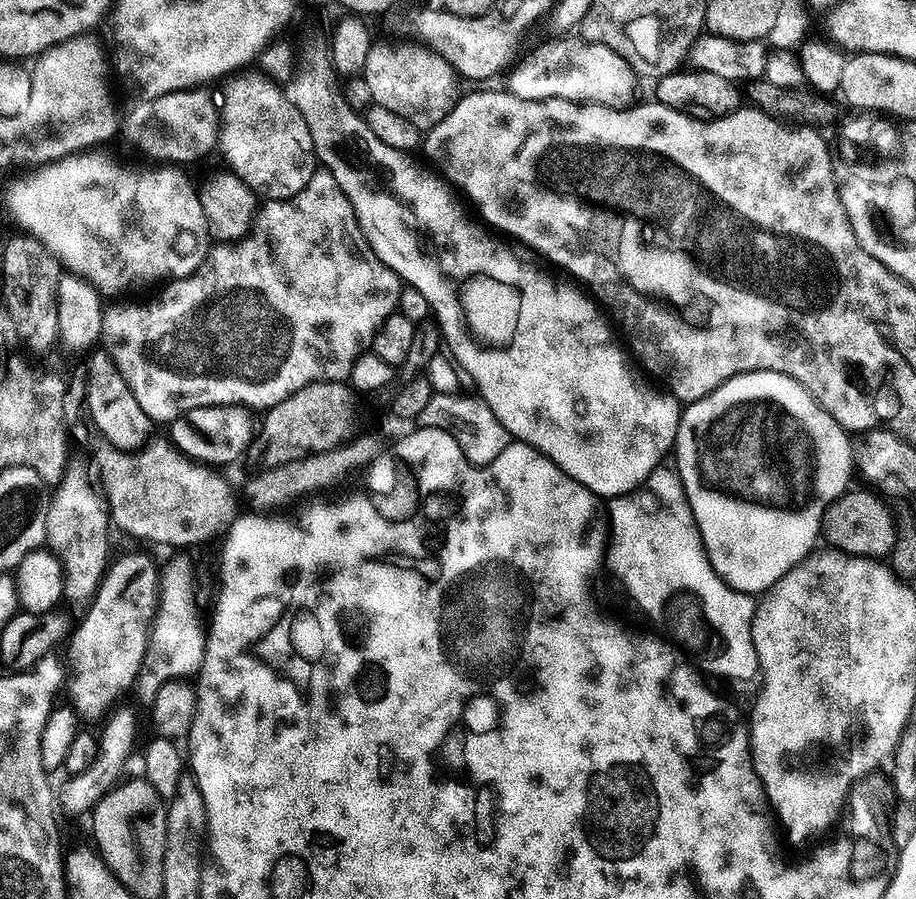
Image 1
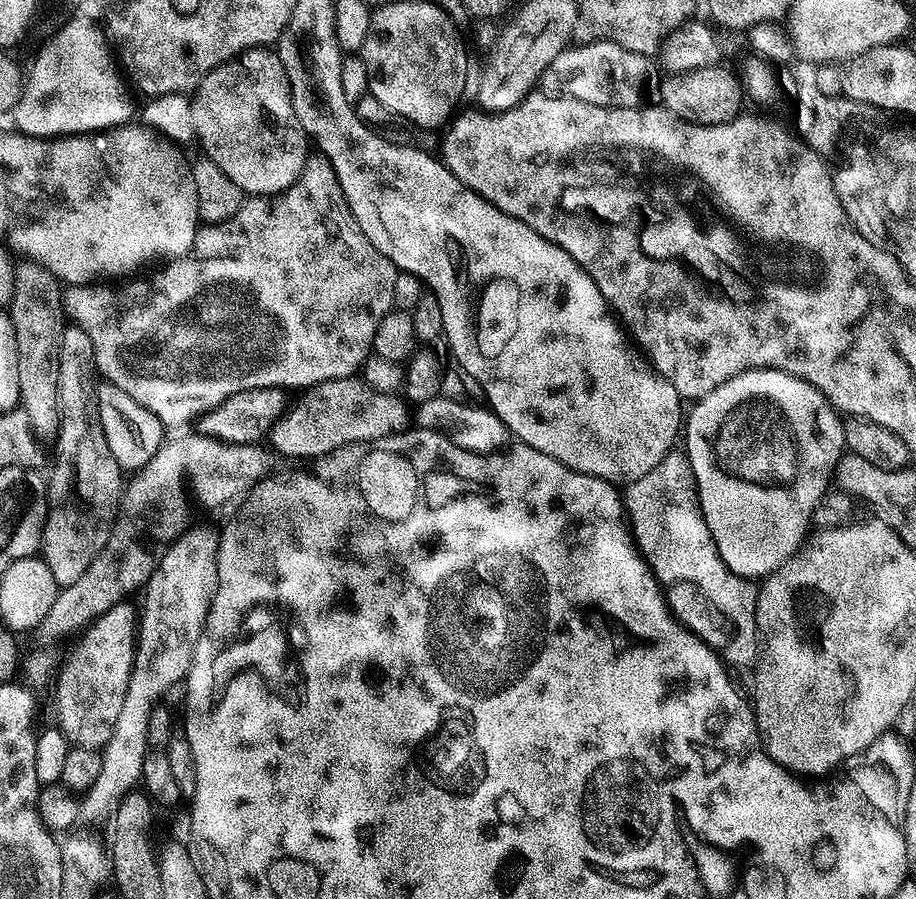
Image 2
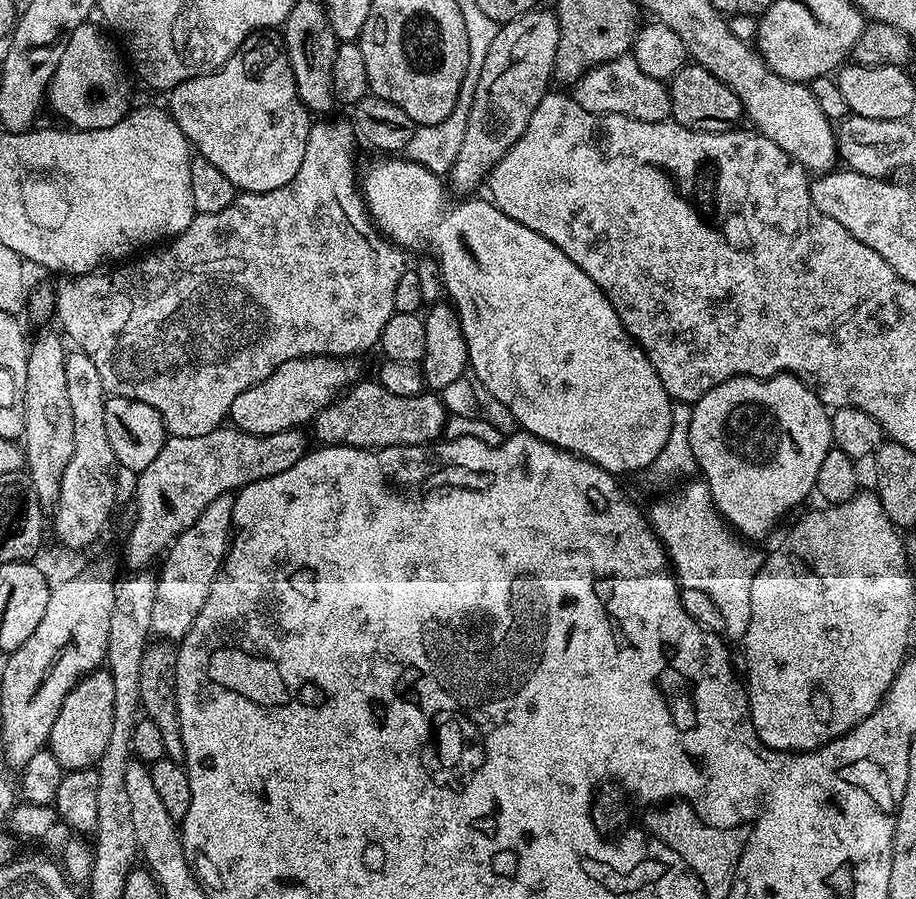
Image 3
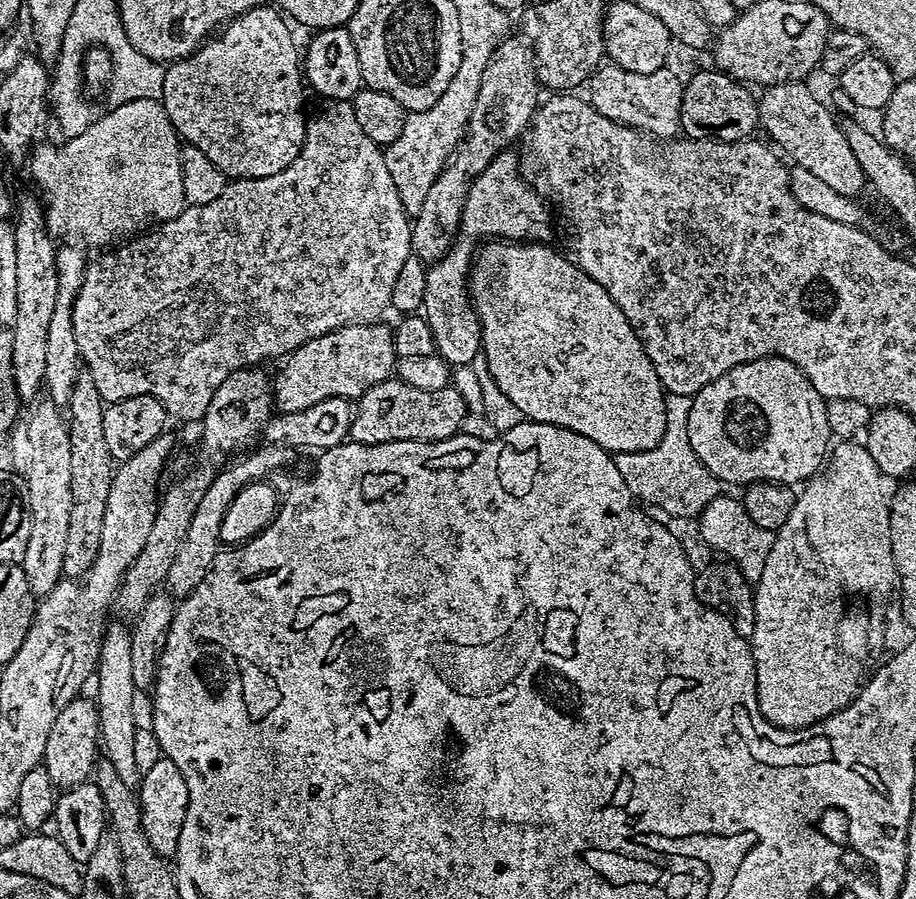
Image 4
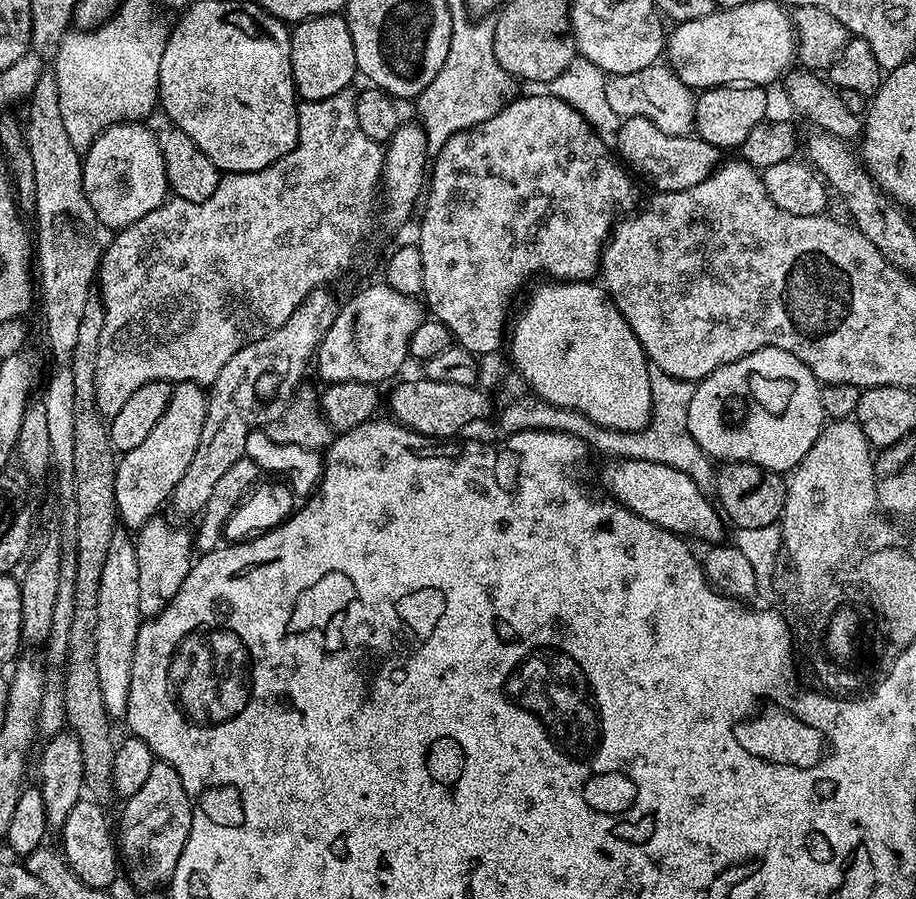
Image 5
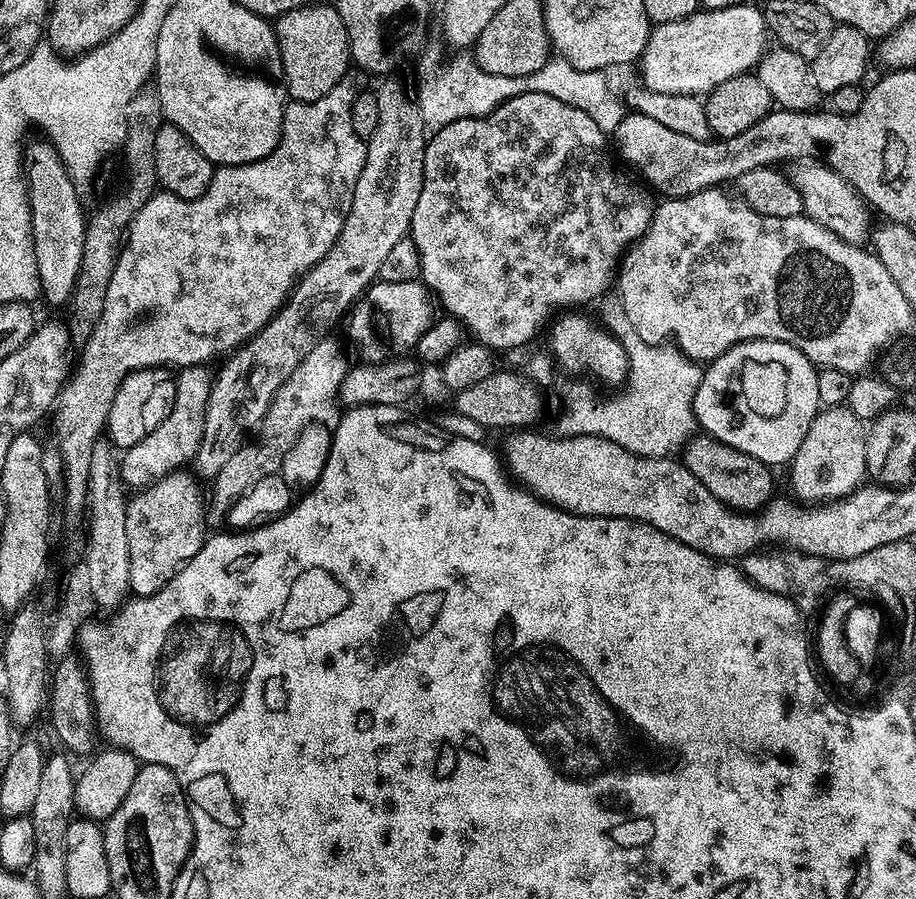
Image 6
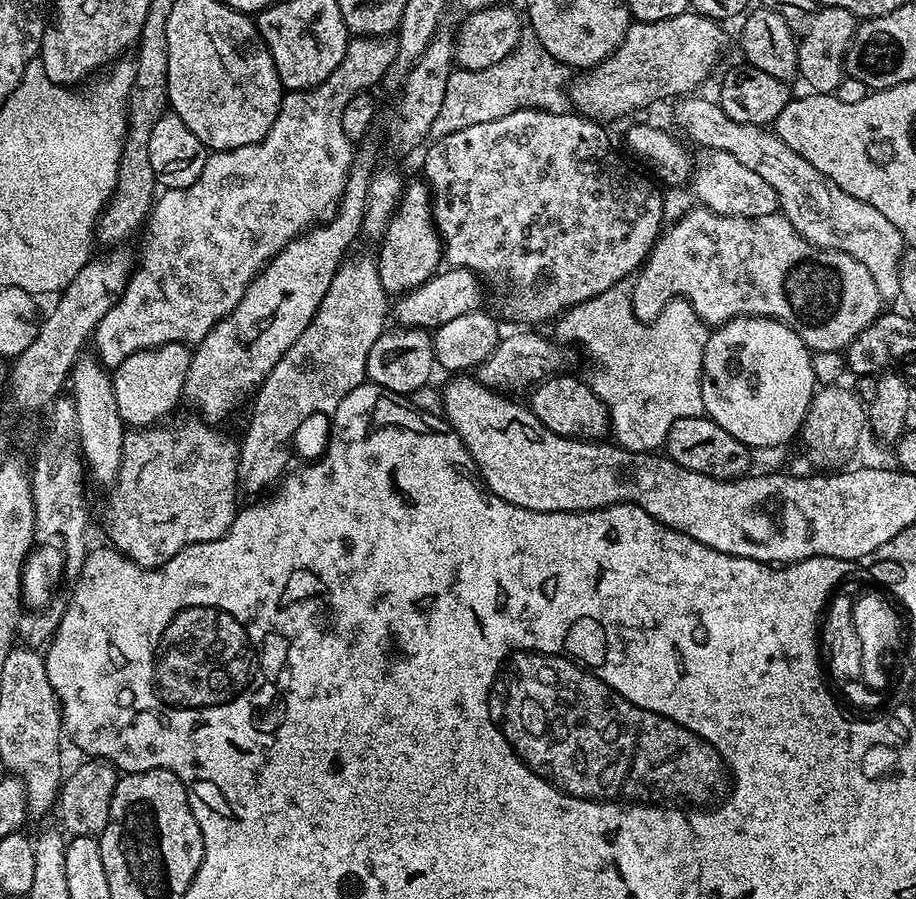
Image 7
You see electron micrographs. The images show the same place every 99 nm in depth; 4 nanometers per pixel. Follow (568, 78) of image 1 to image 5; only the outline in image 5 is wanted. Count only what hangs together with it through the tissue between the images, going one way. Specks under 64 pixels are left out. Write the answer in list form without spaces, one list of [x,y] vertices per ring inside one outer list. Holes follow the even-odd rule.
[[[653,66],[634,74],[614,76],[606,86],[606,98],[610,101],[614,114],[622,118],[650,118],[650,122],[654,122],[662,134],[675,136],[693,135],[696,127],[696,97],[697,93],[683,84],[667,66]]]

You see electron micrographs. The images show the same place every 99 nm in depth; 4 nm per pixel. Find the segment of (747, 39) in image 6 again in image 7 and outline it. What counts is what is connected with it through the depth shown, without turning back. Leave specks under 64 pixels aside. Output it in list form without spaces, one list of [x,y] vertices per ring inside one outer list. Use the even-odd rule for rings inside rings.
[[[695,10],[678,14],[674,18],[666,18],[658,22],[629,23],[622,42],[601,64],[587,69],[576,81],[570,84],[570,104],[577,113],[597,122],[609,122],[615,116],[628,116],[639,108],[648,108],[659,102],[663,96],[683,98],[695,93],[696,88],[712,72],[720,51],[724,48],[724,32],[719,23],[700,15]]]

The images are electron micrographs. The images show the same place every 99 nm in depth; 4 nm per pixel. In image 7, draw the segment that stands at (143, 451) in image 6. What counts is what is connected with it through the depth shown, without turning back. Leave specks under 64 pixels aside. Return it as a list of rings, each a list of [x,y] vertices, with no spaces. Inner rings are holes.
[[[368,156],[355,161],[348,172],[348,181],[344,187],[344,196],[340,206],[332,215],[332,219],[315,228],[309,228],[303,236],[295,236],[270,263],[250,282],[246,294],[242,294],[242,302],[224,320],[219,320],[206,334],[206,338],[195,345],[190,362],[190,370],[186,374],[186,382],[182,393],[185,401],[189,400],[197,408],[199,415],[210,422],[220,422],[224,415],[243,398],[244,395],[255,393],[260,383],[278,366],[282,354],[298,342],[300,335],[310,326],[322,298],[326,298],[326,290],[330,290],[330,282],[349,255],[348,247],[361,235],[364,227],[364,211],[366,198],[370,190],[370,178],[374,171],[374,163]]]

